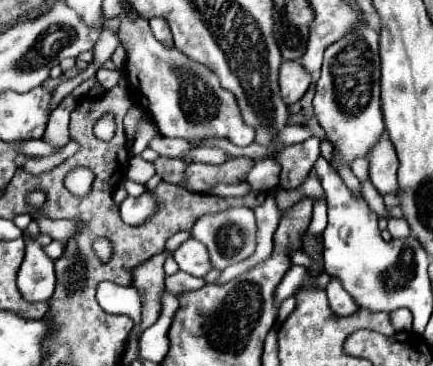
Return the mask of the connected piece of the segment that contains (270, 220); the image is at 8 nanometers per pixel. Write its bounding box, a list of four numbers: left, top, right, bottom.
[216,195,281,284]

